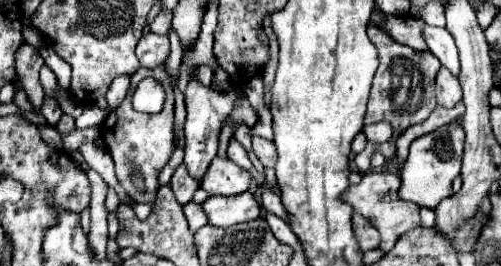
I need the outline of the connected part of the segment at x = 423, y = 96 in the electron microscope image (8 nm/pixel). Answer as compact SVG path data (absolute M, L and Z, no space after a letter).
M375 23L369 25L367 35L379 51L381 65L379 65L375 79L373 79L365 123L389 121L393 125L393 137L387 143L381 143L377 147L377 151L381 151L387 159L393 159L395 151L397 151L397 145L395 145L397 137L407 127L425 121L431 115L431 111L437 107L437 103L435 103L435 75L437 75L441 63L429 51L417 53L415 49L411 49L407 45L399 45L395 39L391 39Z

